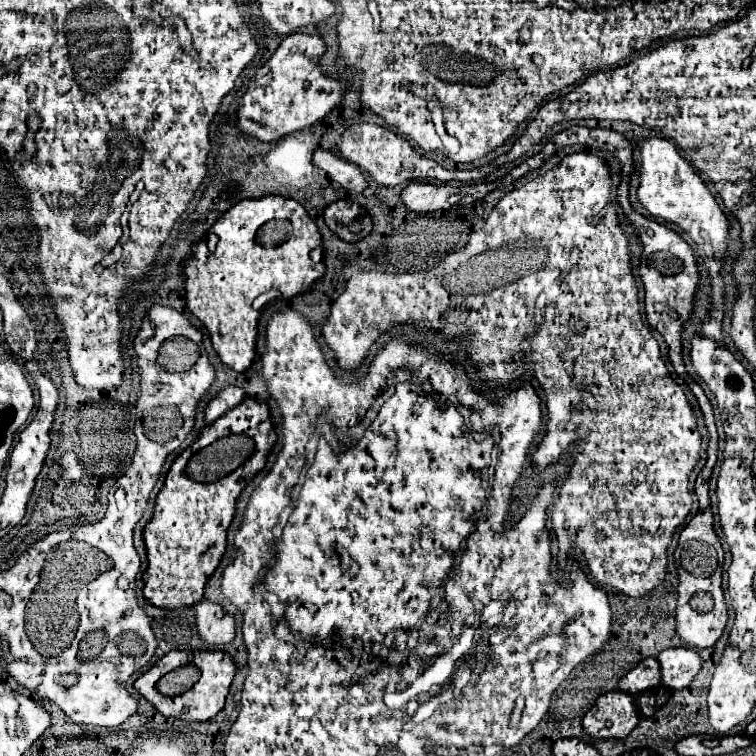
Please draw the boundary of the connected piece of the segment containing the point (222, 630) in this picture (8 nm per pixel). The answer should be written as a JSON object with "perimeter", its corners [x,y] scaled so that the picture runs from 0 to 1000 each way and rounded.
{"perimeter":[[[266,794],[261,802],[261,833],[266,839],[266,844],[276,852],[303,852],[308,844],[311,844],[311,815],[308,812],[300,812],[298,817],[287,817],[284,810],[290,807],[290,799],[287,796],[279,796],[279,794]]]}

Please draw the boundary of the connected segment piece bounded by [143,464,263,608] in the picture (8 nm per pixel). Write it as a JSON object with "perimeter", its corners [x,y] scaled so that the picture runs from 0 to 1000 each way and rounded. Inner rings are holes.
{"perimeter":[[[319,614],[295,638],[276,643],[216,643],[202,688],[189,701],[197,751],[189,759],[192,791],[208,804],[245,804],[269,791],[271,772],[300,725],[300,701],[311,683],[311,667],[321,646],[348,619],[327,619]]]}

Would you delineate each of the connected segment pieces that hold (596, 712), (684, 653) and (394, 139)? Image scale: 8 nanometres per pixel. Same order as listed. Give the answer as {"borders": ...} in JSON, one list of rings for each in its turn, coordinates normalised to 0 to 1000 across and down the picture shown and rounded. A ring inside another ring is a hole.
{"borders":[[[[803,915],[771,947],[771,966],[782,976],[827,976],[848,947],[840,923],[829,915]]],[[[914,857],[877,860],[869,873],[874,878],[874,905],[890,913],[909,910],[927,886],[927,868]]],[[[478,161],[478,164],[462,167],[454,175],[448,206],[454,212],[475,220],[504,246],[525,246],[525,243],[546,241],[546,238],[581,238],[581,241],[591,238],[591,225],[586,225],[575,212],[562,209],[538,185],[533,185],[522,175],[517,175],[507,167],[499,167],[499,164]]]]}

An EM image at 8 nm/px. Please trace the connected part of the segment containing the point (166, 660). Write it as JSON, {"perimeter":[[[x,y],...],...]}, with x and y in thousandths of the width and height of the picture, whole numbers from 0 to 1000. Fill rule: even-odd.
{"perimeter":[[[229,860],[229,862],[218,865],[213,873],[208,873],[208,878],[205,878],[197,889],[192,889],[187,897],[179,899],[179,910],[181,910],[216,947],[242,950],[242,952],[276,952],[276,950],[282,950],[287,942],[292,942],[295,934],[298,934],[298,923],[300,923],[300,918],[303,918],[303,907],[306,907],[308,894],[311,894],[311,876],[308,876],[306,865],[300,865],[300,862],[274,862],[274,860],[271,860],[271,862],[269,862],[269,860],[258,862],[258,865],[253,868],[253,876],[266,886],[266,897],[263,897],[263,902],[261,902],[253,913],[247,913],[247,915],[239,918],[239,921],[216,921],[216,918],[210,918],[210,913],[208,913],[208,899],[210,899],[213,894],[218,894],[221,889],[226,889],[226,886],[231,886],[231,884],[247,878],[247,862],[245,862],[245,860]]]}

